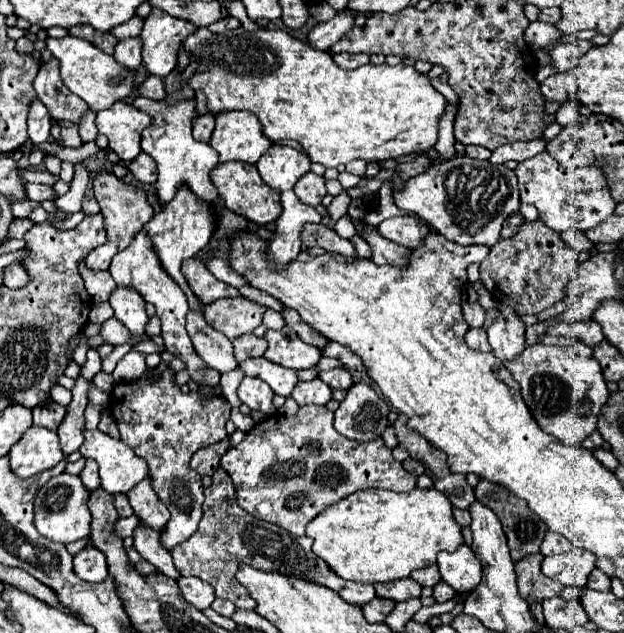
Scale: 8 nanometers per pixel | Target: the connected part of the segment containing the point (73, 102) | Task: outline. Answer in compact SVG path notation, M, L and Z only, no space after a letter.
M54 58L48 64L44 64L36 74L34 90L48 108L50 116L56 120L70 120L78 124L78 118L88 110L86 102L82 102L76 94L70 94L62 84L58 62Z

